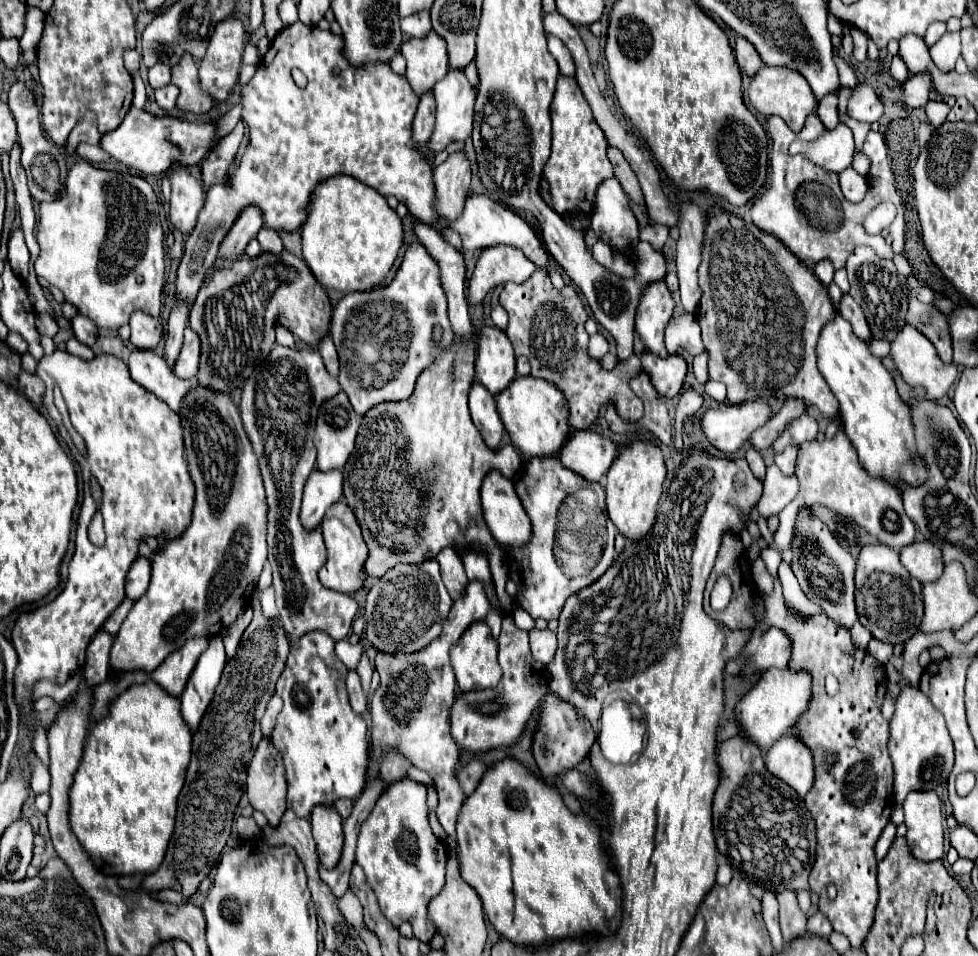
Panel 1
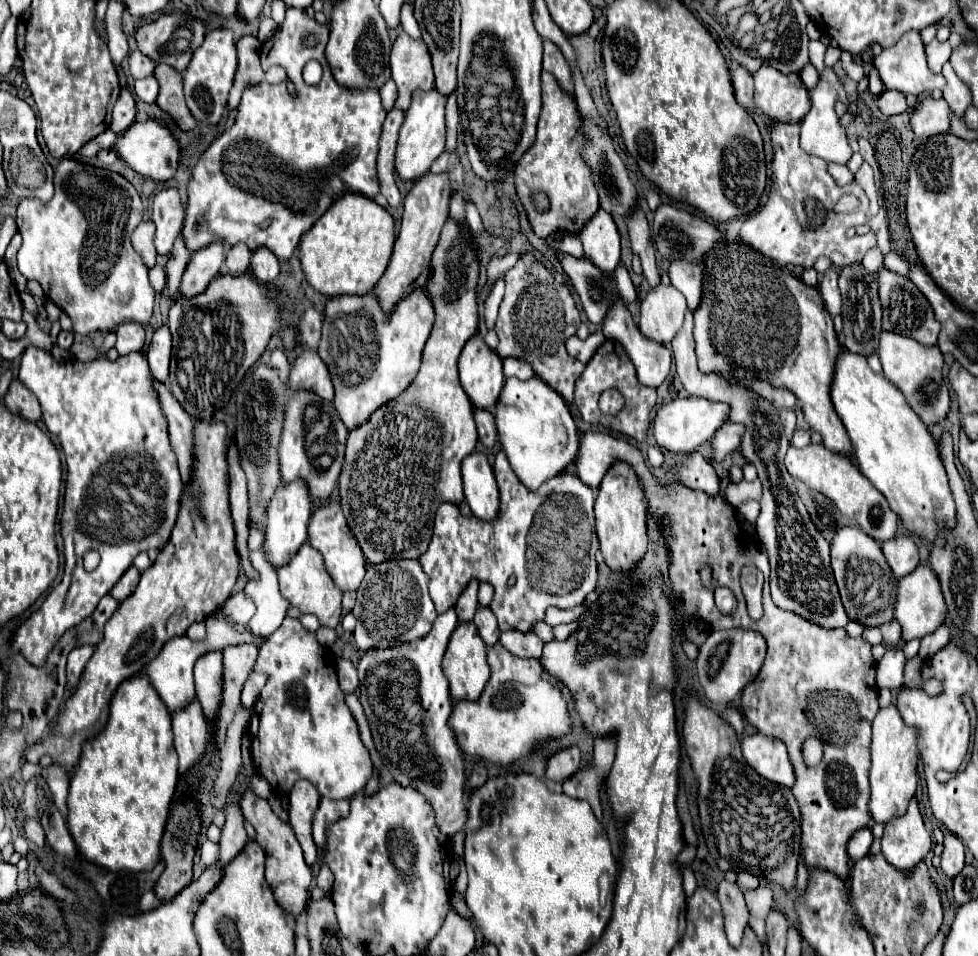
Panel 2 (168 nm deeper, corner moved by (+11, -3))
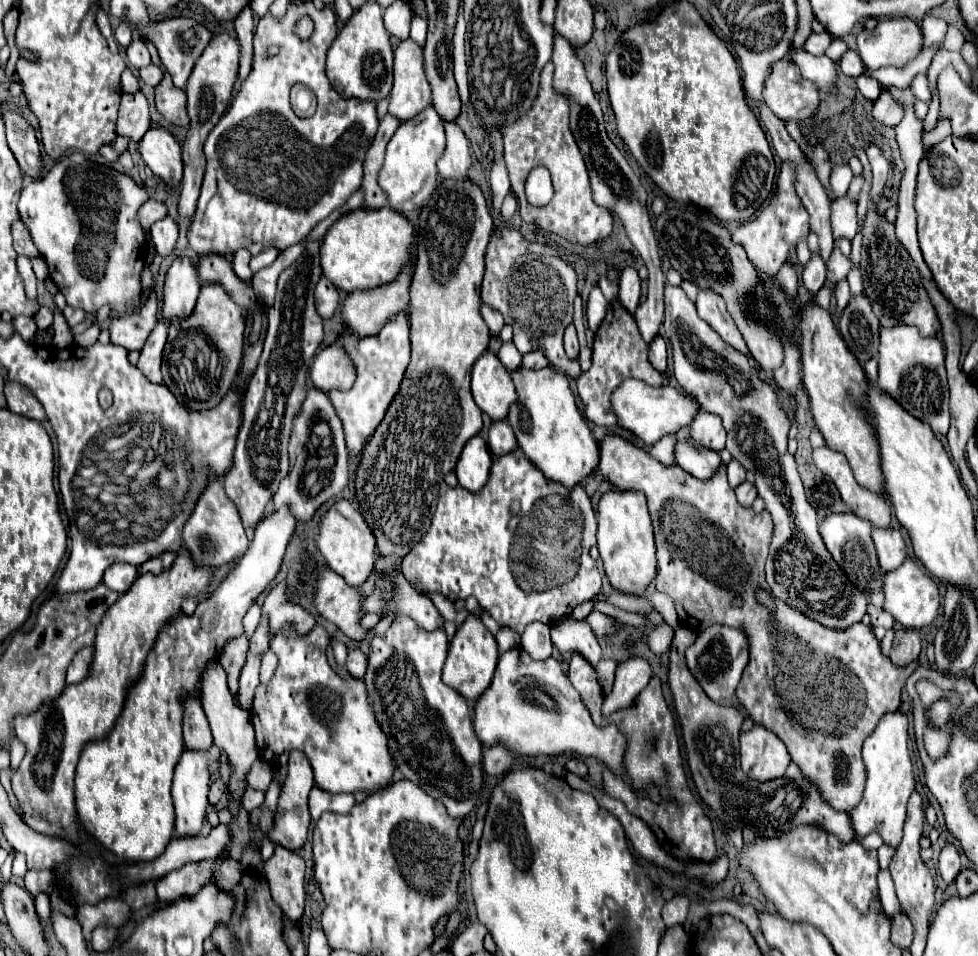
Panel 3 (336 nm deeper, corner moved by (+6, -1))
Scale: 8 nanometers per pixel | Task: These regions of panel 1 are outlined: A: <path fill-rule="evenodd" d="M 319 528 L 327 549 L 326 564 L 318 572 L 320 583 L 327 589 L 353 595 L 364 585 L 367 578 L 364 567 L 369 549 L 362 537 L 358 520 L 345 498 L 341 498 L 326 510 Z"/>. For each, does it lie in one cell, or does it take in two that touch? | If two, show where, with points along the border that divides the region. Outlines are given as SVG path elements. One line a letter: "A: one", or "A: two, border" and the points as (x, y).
A: one

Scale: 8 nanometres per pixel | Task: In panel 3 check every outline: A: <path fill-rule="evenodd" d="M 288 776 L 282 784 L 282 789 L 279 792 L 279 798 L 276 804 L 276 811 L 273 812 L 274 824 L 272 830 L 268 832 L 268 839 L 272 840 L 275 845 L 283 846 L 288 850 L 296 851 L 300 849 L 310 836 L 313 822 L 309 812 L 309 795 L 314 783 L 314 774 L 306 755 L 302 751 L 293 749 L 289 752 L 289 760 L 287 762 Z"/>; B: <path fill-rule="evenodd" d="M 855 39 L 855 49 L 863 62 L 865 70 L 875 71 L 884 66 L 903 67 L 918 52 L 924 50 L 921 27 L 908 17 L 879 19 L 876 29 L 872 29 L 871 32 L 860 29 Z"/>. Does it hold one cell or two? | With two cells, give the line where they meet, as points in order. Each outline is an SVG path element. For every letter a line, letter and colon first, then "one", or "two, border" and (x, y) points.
A: one
B: one

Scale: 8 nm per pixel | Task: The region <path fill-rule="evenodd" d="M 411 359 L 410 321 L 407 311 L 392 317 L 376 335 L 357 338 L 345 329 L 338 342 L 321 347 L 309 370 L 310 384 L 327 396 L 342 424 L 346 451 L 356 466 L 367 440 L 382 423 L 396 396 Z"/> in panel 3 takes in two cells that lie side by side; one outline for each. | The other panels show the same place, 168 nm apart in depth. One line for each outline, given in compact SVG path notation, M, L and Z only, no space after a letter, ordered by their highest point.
M407 311L399 312L388 320L376 335L357 338L348 329L345 329L338 336L338 342L354 361L356 379L348 390L333 389L327 392L327 396L341 421L350 462L356 466L366 447L367 440L382 423L383 416L396 396L406 367L410 363L409 313Z
M339 342L321 347L310 367L309 379L310 384L321 392L348 390L356 379L354 361Z

